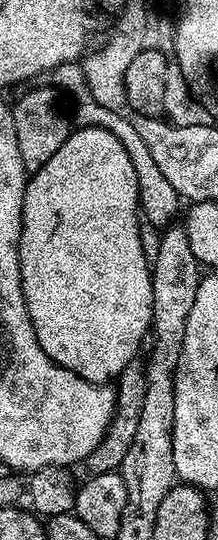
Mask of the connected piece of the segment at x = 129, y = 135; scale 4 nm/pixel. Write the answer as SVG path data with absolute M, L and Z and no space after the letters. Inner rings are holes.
M78 61L64 62L50 73L50 81L57 90L64 92L66 95L67 93L72 95L75 103L72 115L77 126L104 127L118 137L122 143L122 147L126 149L126 153L130 156L134 173L137 174L139 205L143 220L159 229L169 226L175 220L173 217L178 209L178 205L180 205L180 198L177 191L170 185L170 181L163 176L162 171L155 164L154 157L150 154L150 149L143 144L142 137L135 132L134 127L124 118L110 112L110 109L105 109L102 105L98 105L94 101L94 97L90 94L89 86L86 84L83 64Z

